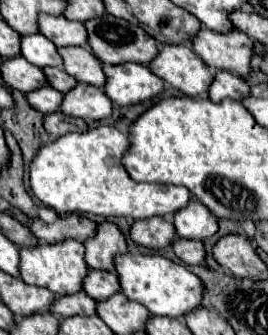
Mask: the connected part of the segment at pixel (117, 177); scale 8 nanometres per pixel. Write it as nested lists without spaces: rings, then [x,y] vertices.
[[[99,126],[95,130],[83,134],[65,134],[59,140],[53,140],[49,146],[41,146],[39,154],[33,158],[31,164],[31,188],[33,194],[57,214],[97,214],[103,218],[129,218],[129,220],[145,220],[153,216],[173,216],[177,210],[183,210],[189,200],[191,192],[187,188],[177,186],[159,186],[147,182],[135,182],[129,178],[127,170],[123,168],[123,154],[127,154],[131,142],[127,134],[119,132],[115,126]]]

